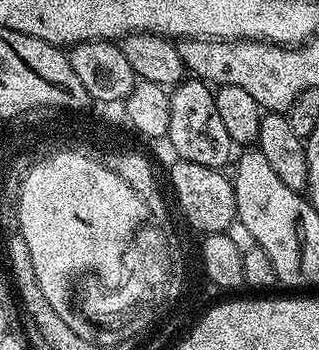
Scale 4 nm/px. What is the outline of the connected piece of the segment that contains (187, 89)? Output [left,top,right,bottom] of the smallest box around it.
[165,76,233,167]

